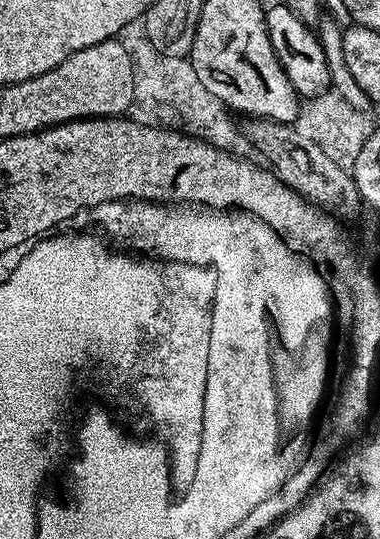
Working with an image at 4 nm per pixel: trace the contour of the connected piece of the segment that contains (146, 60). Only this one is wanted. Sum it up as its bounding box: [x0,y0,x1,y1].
[115,17,255,159]

